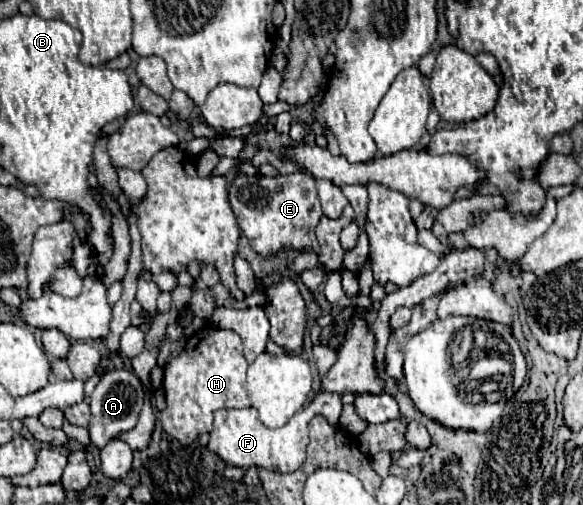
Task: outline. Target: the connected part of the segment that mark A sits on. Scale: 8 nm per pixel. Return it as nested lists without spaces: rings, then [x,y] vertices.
[[[126,369],[106,371],[106,375],[100,379],[100,383],[96,385],[90,397],[92,419],[88,429],[90,429],[90,441],[96,449],[102,449],[114,437],[134,429],[134,425],[138,423],[138,413],[142,409],[142,397],[144,397],[144,387],[132,371],[126,371]]]

